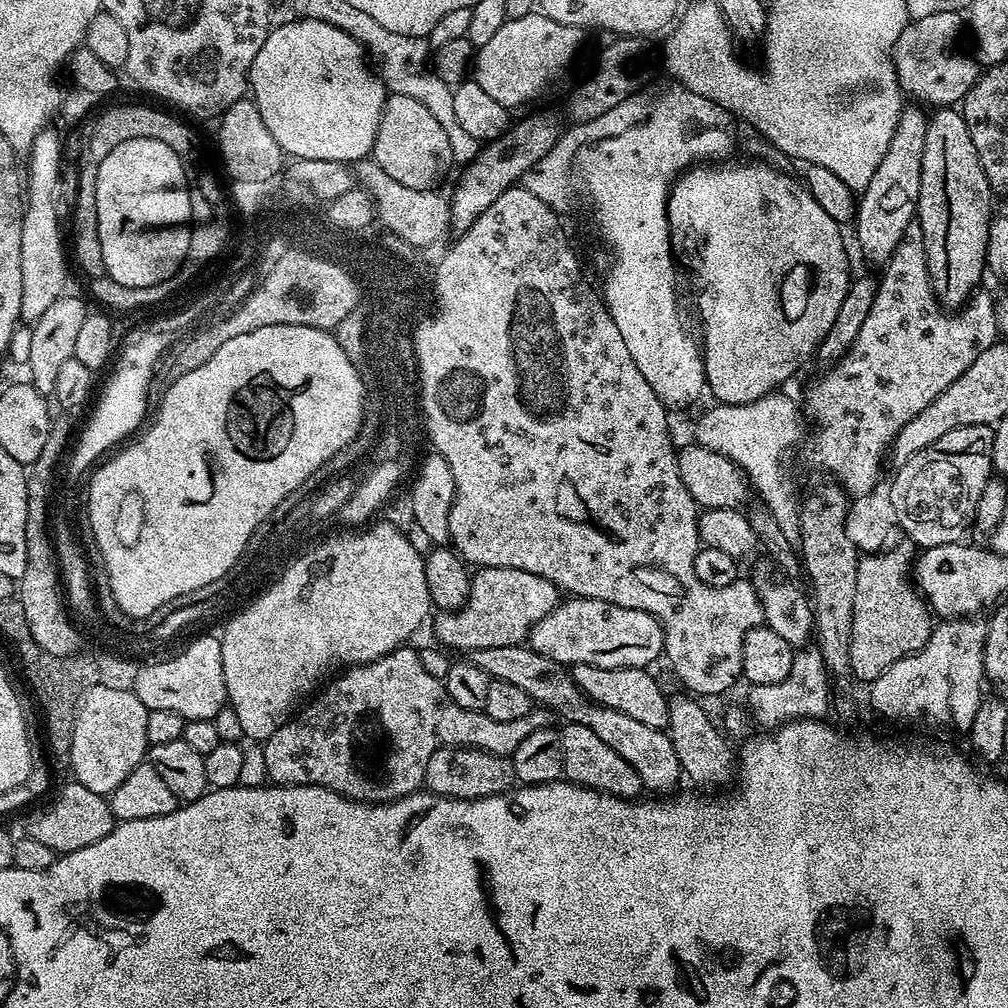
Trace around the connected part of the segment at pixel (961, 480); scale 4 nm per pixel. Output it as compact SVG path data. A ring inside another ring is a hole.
M993 425L962 426L950 434L930 442L926 450L918 450L906 466L896 468L890 495L897 514L899 531L904 532L917 549L957 543L976 519L978 498L982 489L993 479Z

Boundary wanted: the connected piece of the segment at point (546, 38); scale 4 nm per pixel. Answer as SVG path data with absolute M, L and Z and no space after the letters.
M537 10L528 16L507 20L494 38L486 42L486 46L475 49L474 52L474 78L494 102L502 102L502 106L509 110L520 108L523 104L532 104L539 96L544 96L564 76L564 71L576 60L580 47L584 44L585 29L576 28L572 24L554 22L554 18L544 15Z

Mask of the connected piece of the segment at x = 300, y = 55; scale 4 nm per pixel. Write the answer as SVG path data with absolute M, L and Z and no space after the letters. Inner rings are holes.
M288 18L285 24L280 24L269 31L266 42L262 42L262 50L258 50L258 58L248 71L250 85L250 98L258 106L258 114L262 114L262 122L266 122L266 130L274 134L274 142L278 142L281 153L297 160L339 160L341 162L355 162L365 159L374 146L374 138L378 134L378 118L382 114L386 89L379 75L374 71L373 65L366 59L366 49L350 34L338 30L338 26L330 26L326 22L306 20L303 18Z

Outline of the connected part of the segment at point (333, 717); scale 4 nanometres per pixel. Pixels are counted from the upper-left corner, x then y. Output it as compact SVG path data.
M412 646L398 647L369 664L349 667L336 678L333 684L325 683L295 713L294 718L288 719L282 727L274 730L274 734L270 734L268 740L263 741L268 780L273 785L313 784L337 792L347 800L389 804L391 800L421 791L426 762L434 750L480 748L483 752L511 757L526 734L550 724L549 713L544 710L534 710L515 722L494 722L483 710L475 712L458 706L458 702L454 702L444 689L444 681L426 674L419 651Z

